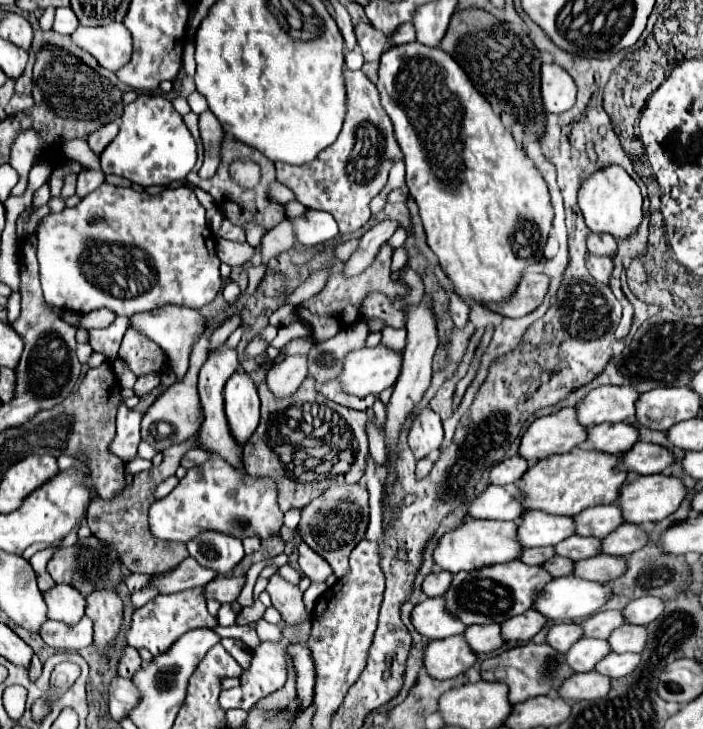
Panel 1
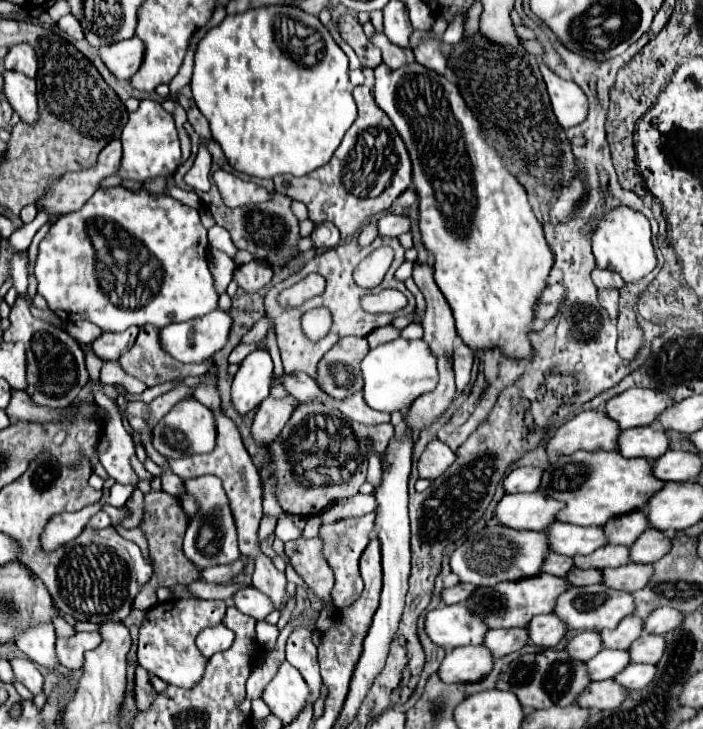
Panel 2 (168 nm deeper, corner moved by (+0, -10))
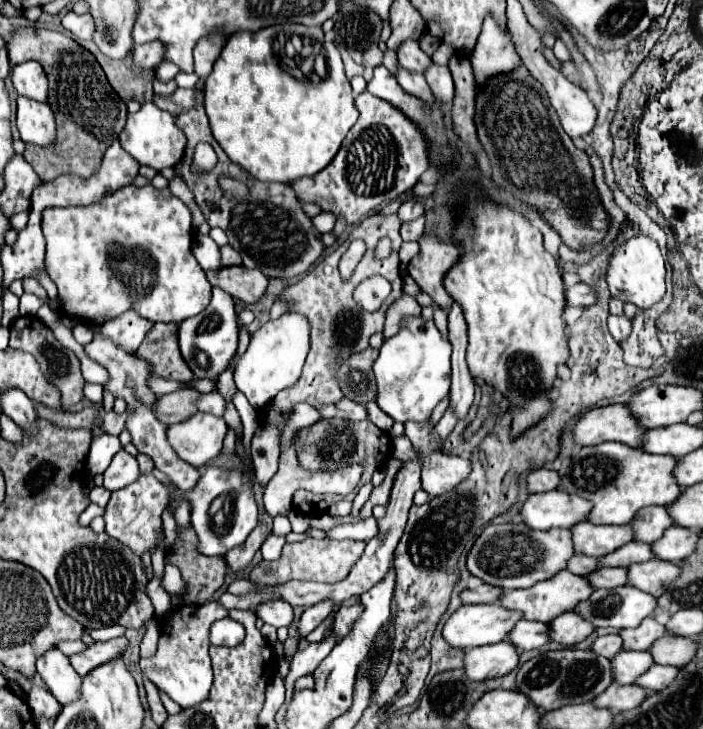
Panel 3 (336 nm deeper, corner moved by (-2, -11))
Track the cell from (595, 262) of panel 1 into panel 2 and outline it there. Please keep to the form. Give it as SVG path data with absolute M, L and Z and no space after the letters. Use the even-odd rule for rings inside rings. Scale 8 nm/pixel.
M599 290L599 302L607 310L609 318L619 316L619 292L617 290Z

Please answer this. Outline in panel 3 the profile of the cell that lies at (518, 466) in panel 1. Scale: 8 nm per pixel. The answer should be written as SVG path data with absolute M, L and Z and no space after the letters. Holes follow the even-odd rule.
M535 469L527 473L527 489L529 493L543 493L543 491L553 491L559 487L559 473L551 469Z

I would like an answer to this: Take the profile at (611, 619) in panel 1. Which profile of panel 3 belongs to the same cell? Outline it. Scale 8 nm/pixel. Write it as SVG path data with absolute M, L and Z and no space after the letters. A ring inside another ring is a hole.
M651 617L643 619L641 625L635 629L619 631L619 637L623 639L623 649L635 649L635 651L647 651L651 643L661 635L665 635L665 627Z

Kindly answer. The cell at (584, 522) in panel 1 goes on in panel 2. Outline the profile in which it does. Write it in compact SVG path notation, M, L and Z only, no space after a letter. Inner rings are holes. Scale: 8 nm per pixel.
M635 510L617 518L611 518L603 530L609 538L609 544L633 546L633 542L649 528L649 520L643 510Z

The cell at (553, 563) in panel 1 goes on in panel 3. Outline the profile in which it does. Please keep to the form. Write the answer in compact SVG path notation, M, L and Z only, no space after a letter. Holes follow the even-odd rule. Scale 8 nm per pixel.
M607 567L607 569L595 569L587 581L591 583L591 587L605 587L605 589L613 589L619 585L627 583L627 569L623 567Z

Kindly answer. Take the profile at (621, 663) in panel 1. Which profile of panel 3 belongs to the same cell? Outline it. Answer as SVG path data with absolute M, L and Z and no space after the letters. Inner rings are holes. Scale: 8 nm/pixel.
M651 665L643 675L639 675L639 679L635 683L649 689L649 691L661 691L663 687L667 687L675 679L677 671L679 671L677 667Z

